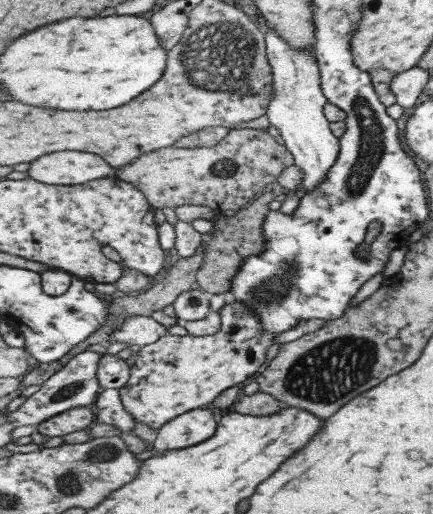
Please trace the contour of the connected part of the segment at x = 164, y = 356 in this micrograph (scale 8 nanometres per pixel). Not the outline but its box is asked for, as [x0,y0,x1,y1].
[119,299,277,431]

